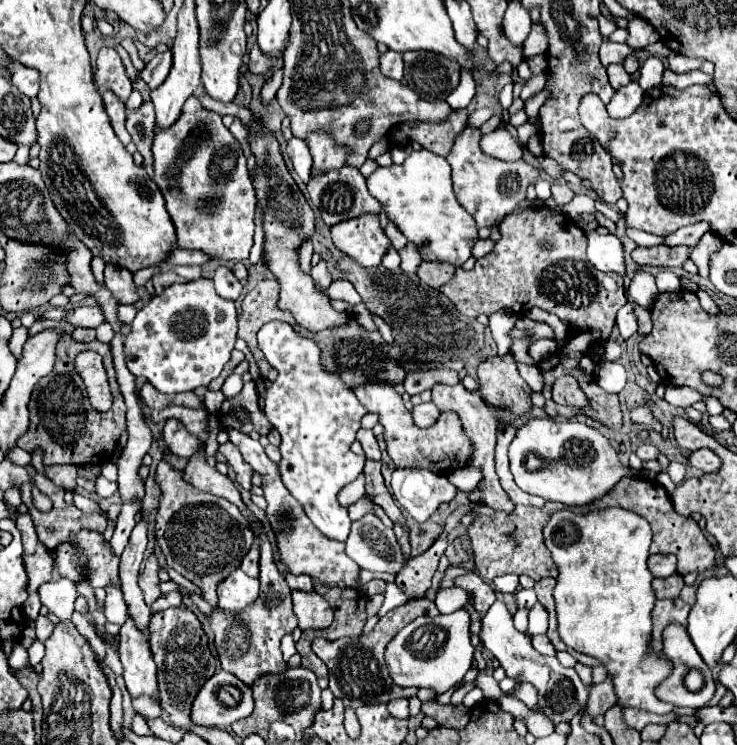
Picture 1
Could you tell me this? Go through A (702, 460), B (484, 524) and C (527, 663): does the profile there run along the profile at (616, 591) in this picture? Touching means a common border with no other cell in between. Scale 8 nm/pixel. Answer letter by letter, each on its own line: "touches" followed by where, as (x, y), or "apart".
A: apart
B: touches (545, 543)
C: apart

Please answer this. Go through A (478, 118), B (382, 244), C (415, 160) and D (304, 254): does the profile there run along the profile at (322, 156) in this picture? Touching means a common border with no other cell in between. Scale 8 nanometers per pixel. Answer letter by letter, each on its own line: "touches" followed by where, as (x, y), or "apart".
A: apart
B: apart
C: apart
D: apart

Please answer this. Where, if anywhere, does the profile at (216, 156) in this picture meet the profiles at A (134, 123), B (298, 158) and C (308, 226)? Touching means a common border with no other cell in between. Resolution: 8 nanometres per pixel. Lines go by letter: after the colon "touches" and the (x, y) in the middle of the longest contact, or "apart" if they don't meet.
A: touches (152, 152)
B: apart
C: touches (254, 191)

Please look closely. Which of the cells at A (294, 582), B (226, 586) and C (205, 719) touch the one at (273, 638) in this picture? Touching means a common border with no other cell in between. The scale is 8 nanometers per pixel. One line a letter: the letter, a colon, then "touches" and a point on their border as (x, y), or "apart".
A: touches (287, 583)
B: touches (248, 606)
C: touches (236, 677)

